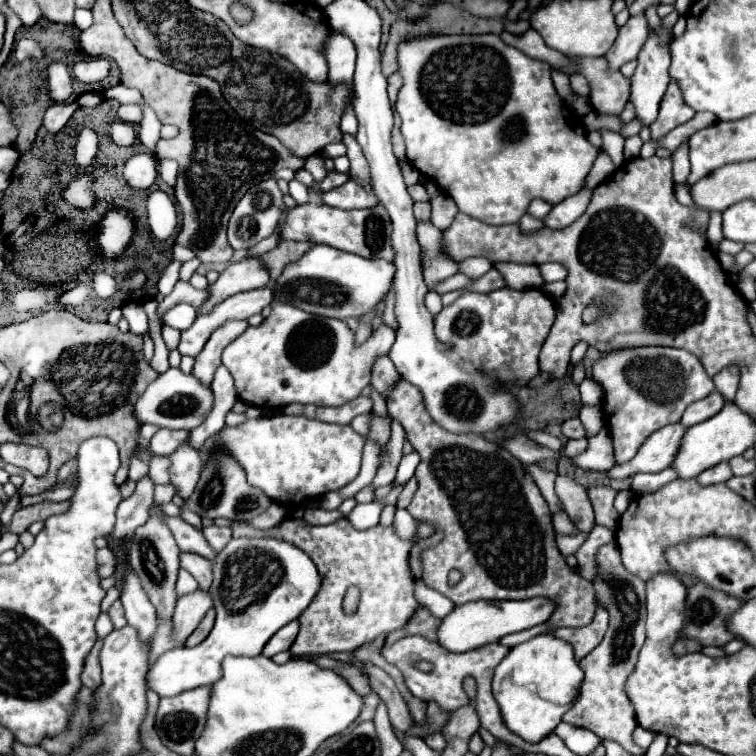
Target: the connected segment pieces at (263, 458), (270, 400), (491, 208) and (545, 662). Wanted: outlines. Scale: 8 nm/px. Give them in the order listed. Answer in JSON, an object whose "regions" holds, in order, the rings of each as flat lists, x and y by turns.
{"regions":[[[263,416,247,420,241,426,225,426,219,434,211,436,201,458,207,462,213,448,223,448,231,454,247,472,251,486,261,488,271,500,283,504,289,510,303,506,307,500,325,496,331,490,347,486,361,468,365,438,359,436,349,424,327,424,305,416]],[[275,302,271,316,265,318,259,326,249,326,237,340,233,340,223,350,223,364,229,368,235,388,241,400,261,408,281,408,293,402,299,404,317,404,317,406,343,406,345,402,357,398,361,390,371,382,371,368,379,356,389,354,395,342,395,330,381,324,373,334,363,342,355,342,355,332,337,318,309,316,291,304]],[[483,34,483,36,427,36,415,38,409,42,401,42,399,46,399,74,403,76,403,88,399,90,395,110,401,118,401,134,407,146,407,162,417,168,425,178,433,180,447,196,451,196,459,208,459,212,469,214,485,224,503,226,503,224,517,224,519,218,527,212,531,200,541,198,549,204,559,204,567,196,573,196,581,190,589,170,593,168,593,160,597,158,597,148,589,144,585,128,581,120,569,118,571,110,563,102,563,98,555,92,551,82,551,66,541,60,533,60,525,56,521,50,507,46,497,34]],[[543,634,509,650,503,662,495,668,493,696,499,702,503,720,511,732,527,742,539,742,553,732,563,714,573,706,581,682,583,670,575,660,573,646,553,634]]]}

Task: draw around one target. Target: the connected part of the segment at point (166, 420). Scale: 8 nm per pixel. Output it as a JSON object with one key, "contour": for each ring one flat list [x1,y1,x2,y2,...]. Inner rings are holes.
{"contour":[[169,368,161,374,155,382,151,382,145,394,135,404,135,416,143,424,155,424,161,428,175,428,175,430,193,430,213,408,213,392,205,388,193,374,183,374,179,368]]}

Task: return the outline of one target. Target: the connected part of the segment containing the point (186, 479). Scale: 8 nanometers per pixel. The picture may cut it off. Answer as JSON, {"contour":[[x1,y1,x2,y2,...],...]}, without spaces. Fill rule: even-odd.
{"contour":[[183,444,179,450,175,450,171,456,171,482,177,488,177,494,181,498,189,498,193,494,193,488,197,486,199,474,201,474,201,458,199,452,193,450,189,444]]}

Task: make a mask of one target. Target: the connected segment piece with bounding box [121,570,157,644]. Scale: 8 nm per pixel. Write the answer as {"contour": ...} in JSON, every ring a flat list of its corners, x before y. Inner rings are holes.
{"contour":[[133,570,125,576,125,582,121,584,121,602,125,606,125,618,129,626,137,630,143,644,151,644,157,630,155,608,143,592,141,582]]}

